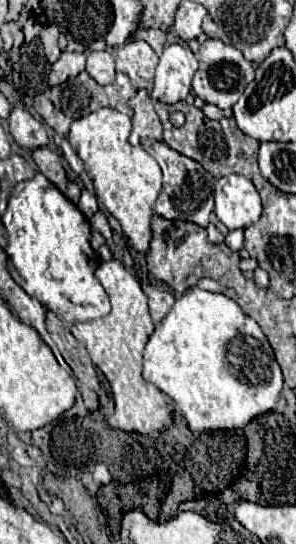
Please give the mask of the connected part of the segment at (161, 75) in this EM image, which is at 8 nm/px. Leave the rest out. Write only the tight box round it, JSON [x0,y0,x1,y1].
[152,44,198,104]

